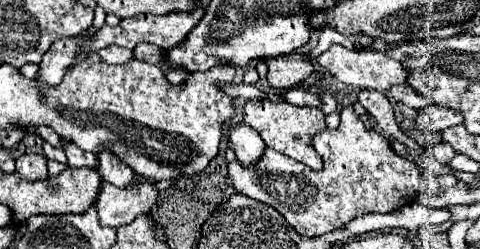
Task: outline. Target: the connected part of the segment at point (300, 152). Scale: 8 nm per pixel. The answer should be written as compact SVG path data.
M248 100L244 106L244 122L252 126L264 140L268 148L274 148L312 170L322 170L322 158L312 148L312 136L326 128L324 114L320 108L312 106L292 106L286 102L272 102L272 100Z

